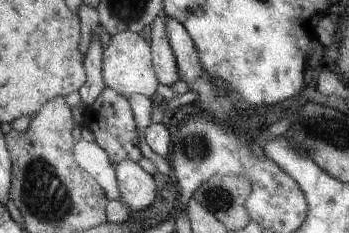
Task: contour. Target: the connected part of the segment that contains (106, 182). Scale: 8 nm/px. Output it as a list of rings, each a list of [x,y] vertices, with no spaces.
[[[83,139],[75,141],[75,147],[73,147],[72,151],[76,163],[88,175],[91,175],[100,187],[105,189],[107,197],[111,200],[119,201],[125,207],[125,211],[131,214],[129,205],[124,202],[121,196],[116,179],[115,165],[110,163],[109,155],[95,141],[88,143]]]

